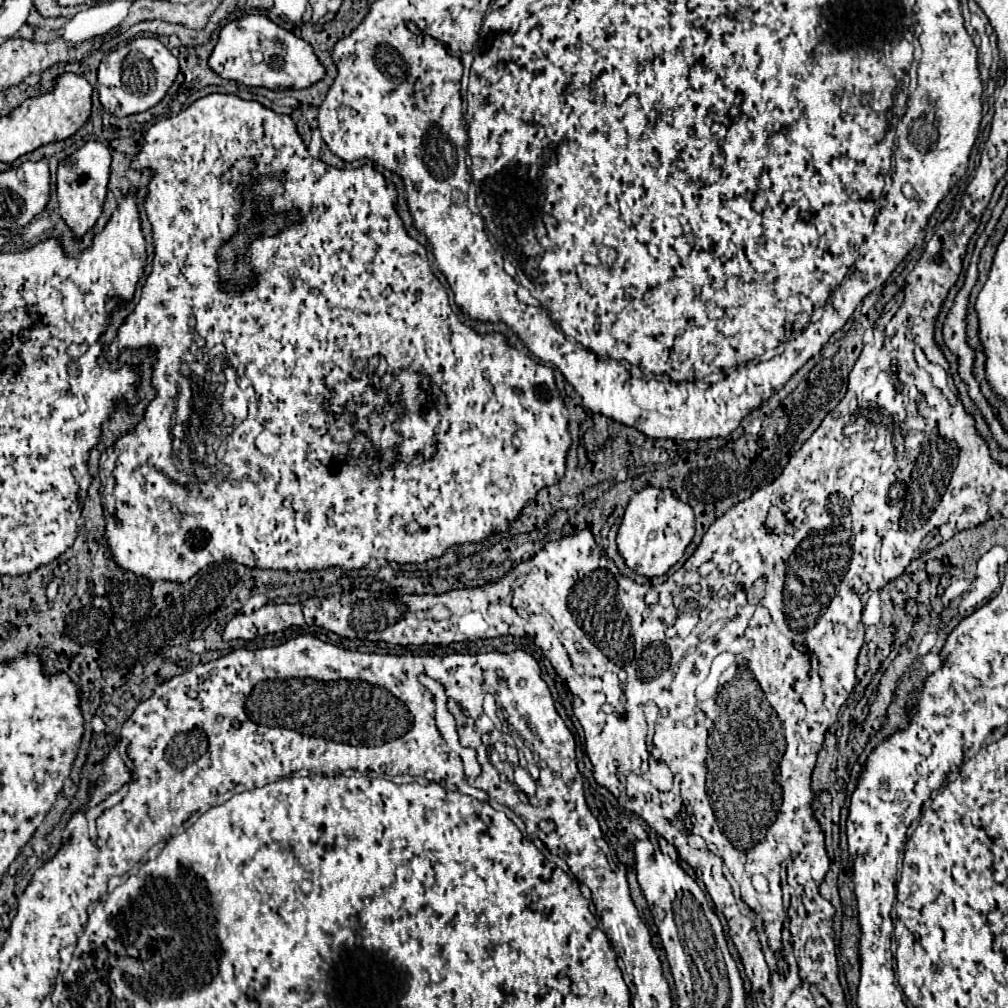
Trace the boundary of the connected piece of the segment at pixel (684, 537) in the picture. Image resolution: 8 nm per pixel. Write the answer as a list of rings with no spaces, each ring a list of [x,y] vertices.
[[[644,487],[630,499],[626,507],[616,537],[618,551],[624,557],[626,565],[636,573],[646,577],[658,577],[664,575],[672,565],[676,565],[678,559],[684,555],[686,547],[694,537],[694,527],[696,527],[694,509],[688,503],[680,501],[672,493],[672,489]]]

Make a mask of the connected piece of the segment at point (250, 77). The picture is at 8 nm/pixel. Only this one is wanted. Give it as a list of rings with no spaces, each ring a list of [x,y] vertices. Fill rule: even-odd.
[[[242,15],[226,23],[214,45],[214,51],[208,59],[208,65],[222,77],[244,83],[248,87],[266,87],[266,89],[306,89],[312,83],[324,77],[324,67],[320,65],[318,57],[312,53],[312,47],[298,39],[294,33],[278,27],[266,15]],[[260,51],[264,61],[254,65],[250,53]]]

